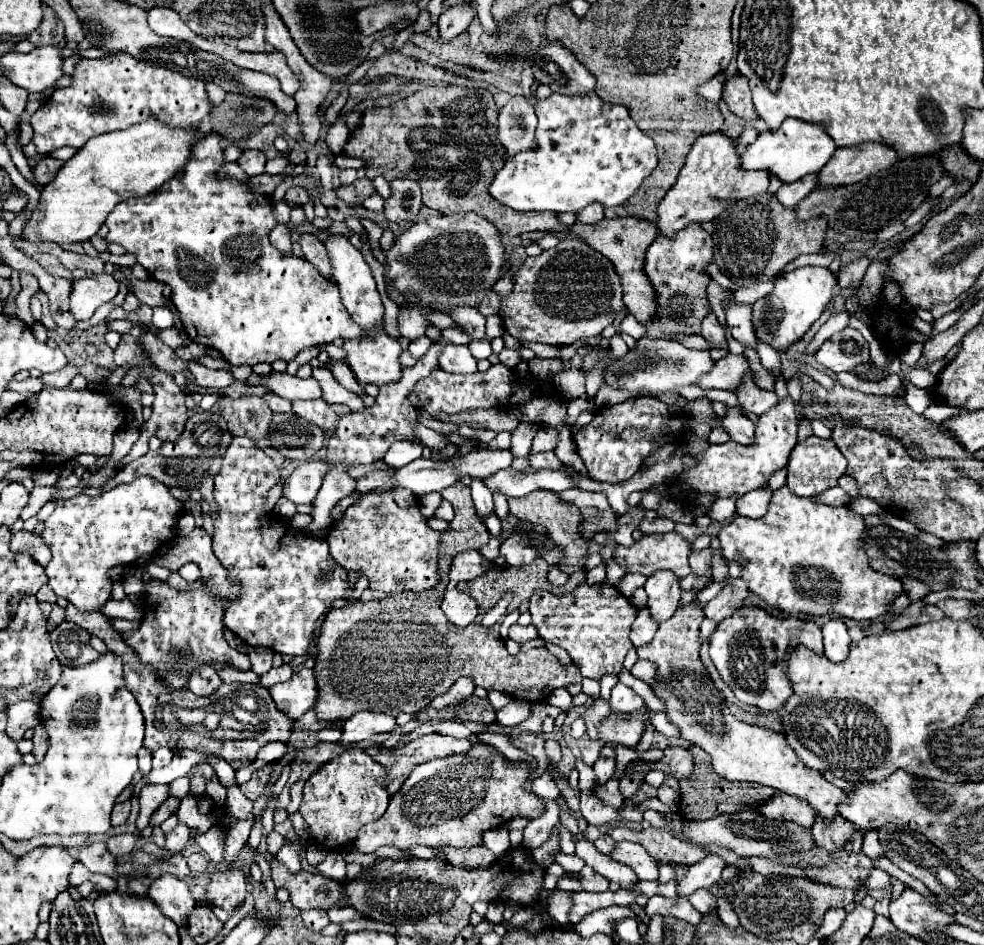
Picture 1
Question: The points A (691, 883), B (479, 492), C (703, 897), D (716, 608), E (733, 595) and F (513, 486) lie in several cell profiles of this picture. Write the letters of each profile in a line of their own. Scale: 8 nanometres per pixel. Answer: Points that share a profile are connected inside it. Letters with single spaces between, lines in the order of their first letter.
A
B
C
D E
F

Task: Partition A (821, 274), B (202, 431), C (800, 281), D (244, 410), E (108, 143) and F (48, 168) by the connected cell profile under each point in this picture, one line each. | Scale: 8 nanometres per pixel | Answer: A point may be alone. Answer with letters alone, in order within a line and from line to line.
A C
B
D
E
F

